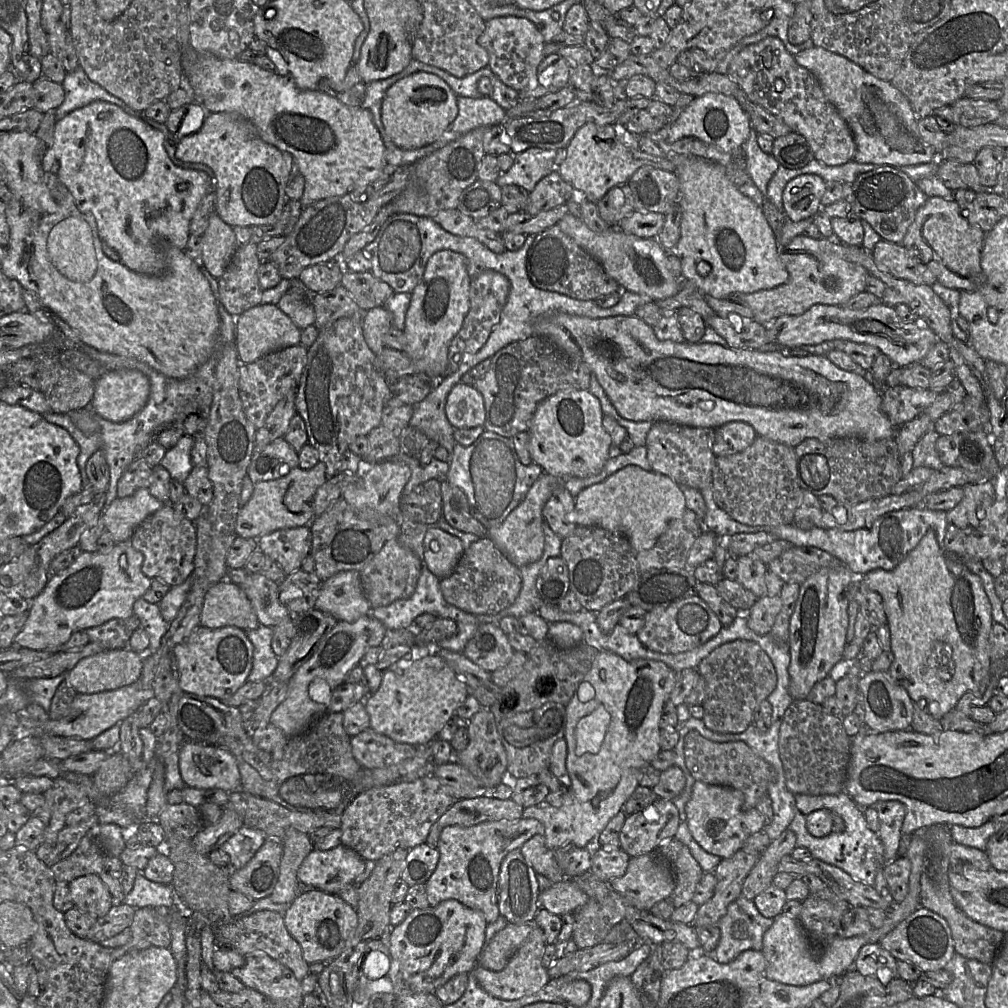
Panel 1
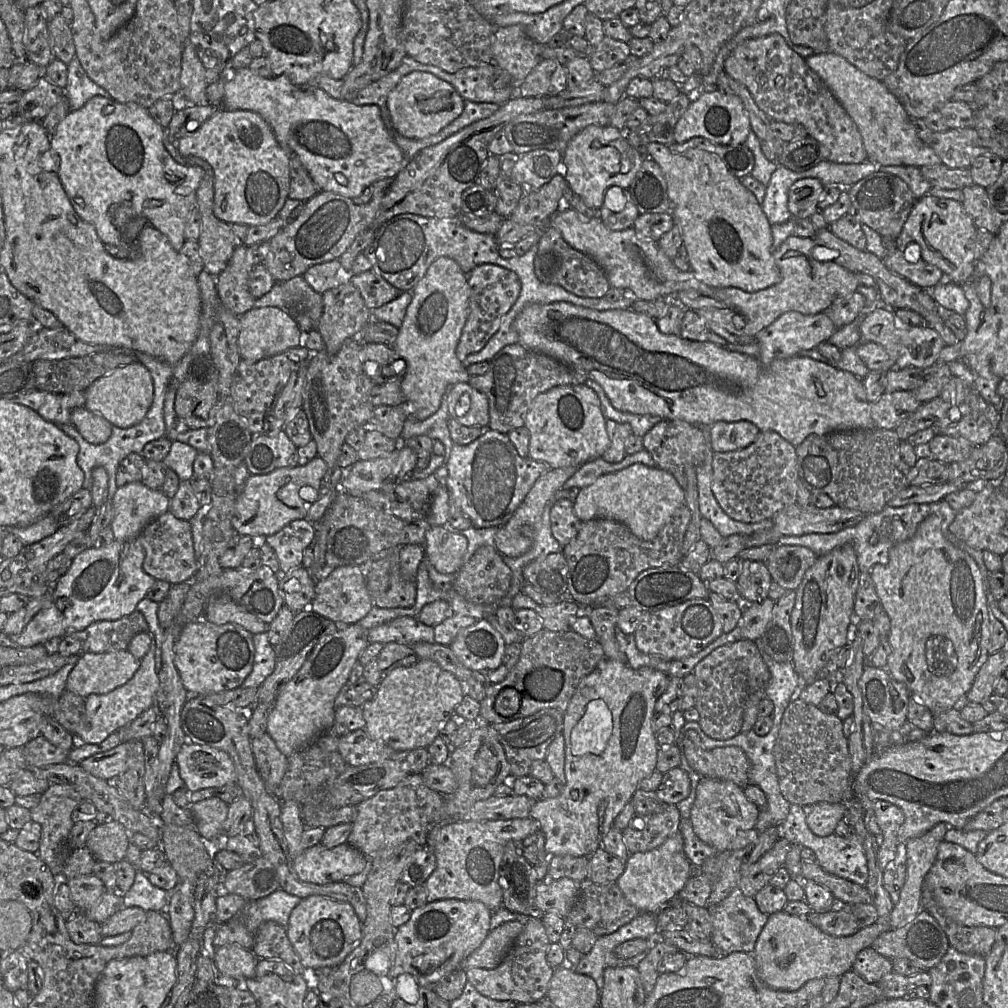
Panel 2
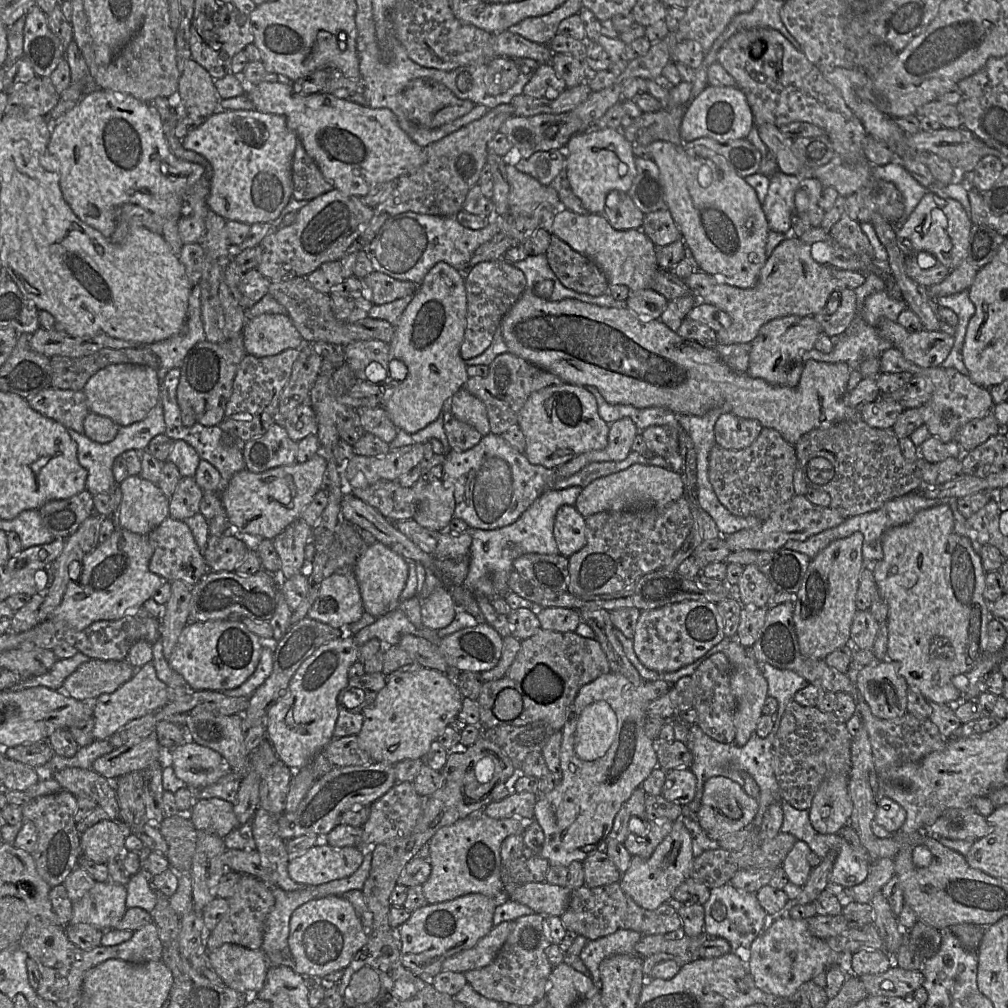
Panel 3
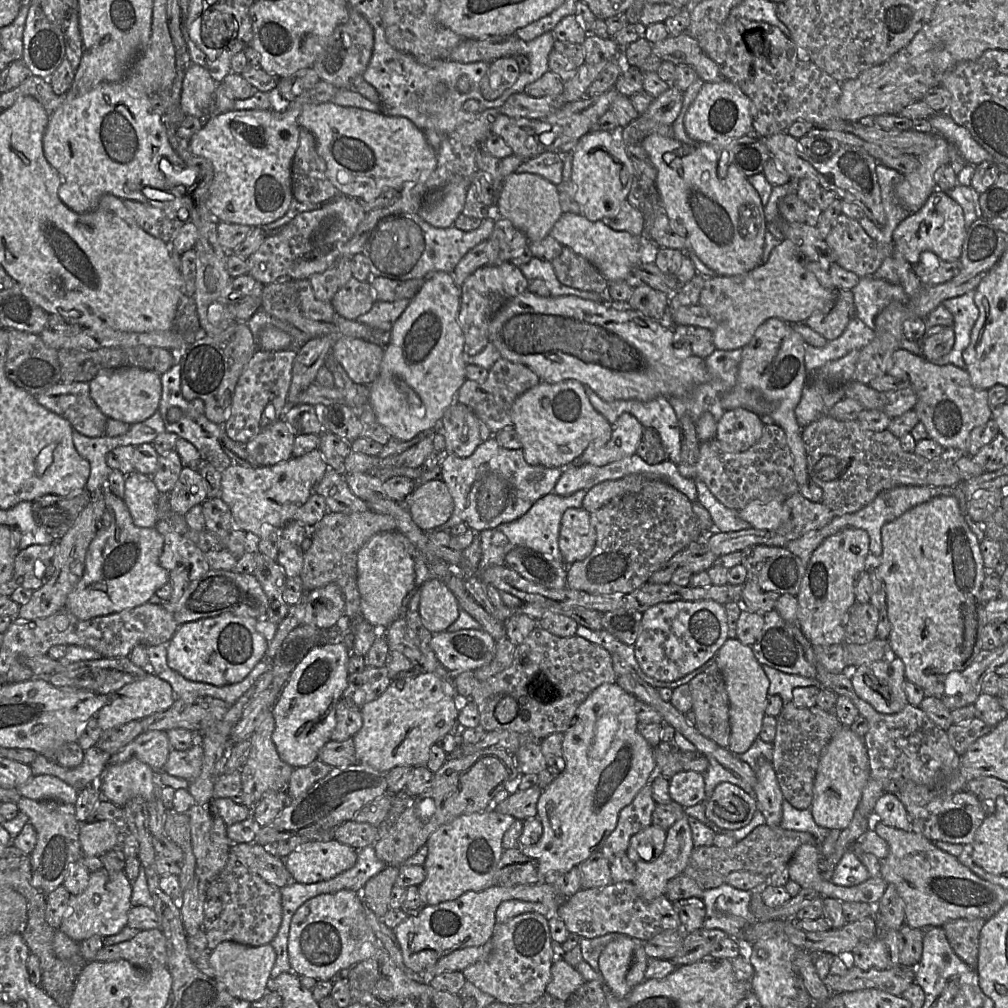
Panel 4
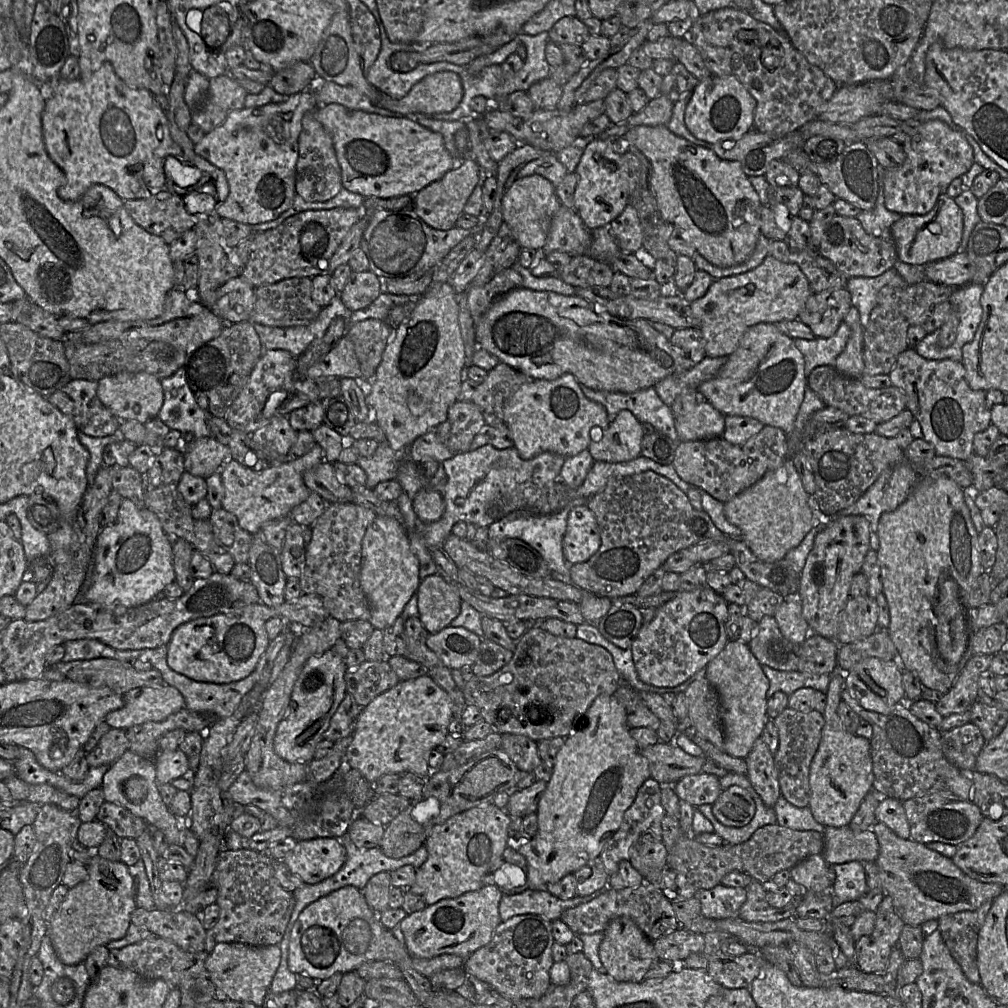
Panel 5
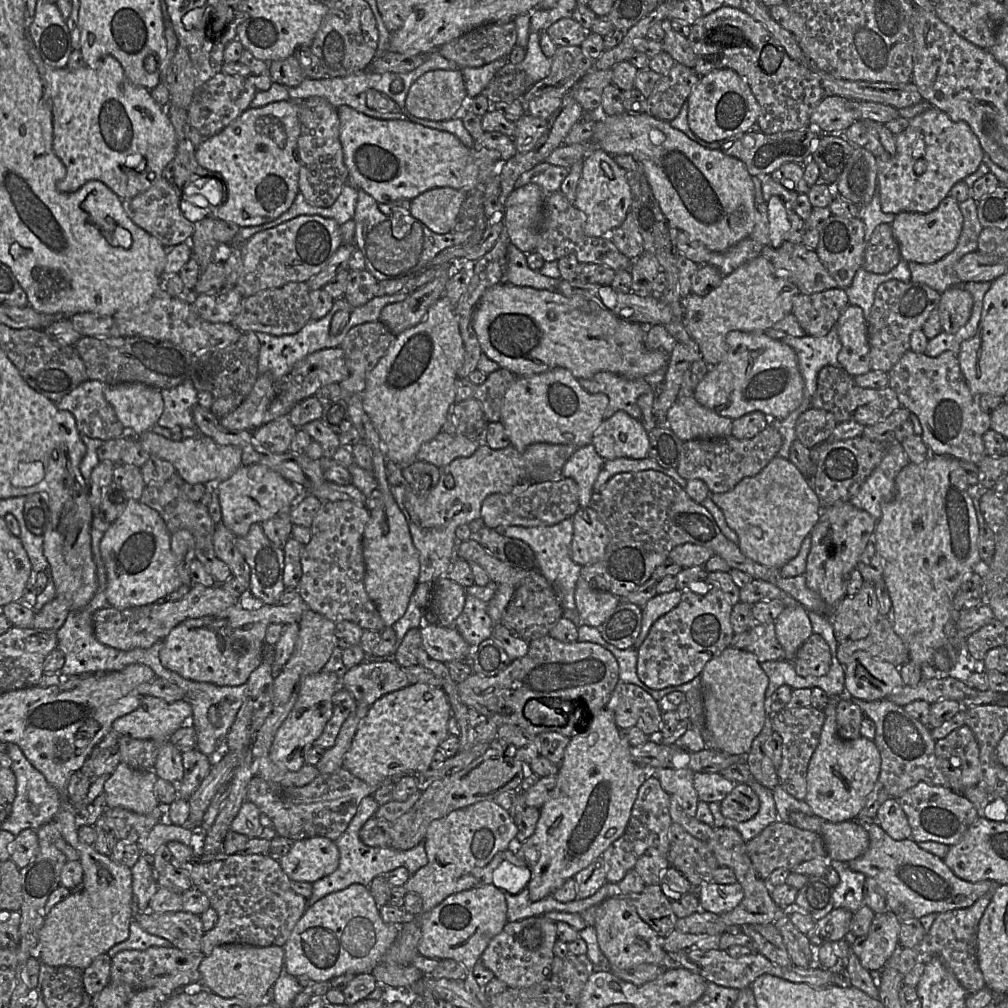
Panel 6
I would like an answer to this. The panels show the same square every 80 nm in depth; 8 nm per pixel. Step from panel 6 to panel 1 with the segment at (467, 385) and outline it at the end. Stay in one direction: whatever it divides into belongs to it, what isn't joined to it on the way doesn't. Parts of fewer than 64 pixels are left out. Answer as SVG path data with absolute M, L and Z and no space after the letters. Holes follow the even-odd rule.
M533 335L525 340L507 345L491 358L489 371L476 379L473 385L484 399L486 410L485 430L505 437L513 437L520 432L529 431L531 420L541 401L560 390L588 390L591 372L586 363L579 358L573 358L541 336Z

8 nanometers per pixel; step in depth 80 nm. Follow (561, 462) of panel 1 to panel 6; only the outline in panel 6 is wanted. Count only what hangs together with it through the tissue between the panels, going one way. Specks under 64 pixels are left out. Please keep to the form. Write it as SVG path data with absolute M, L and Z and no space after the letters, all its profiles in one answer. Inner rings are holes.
M556 367L531 376L518 376L506 392L501 406L501 422L511 445L519 452L535 443L564 444L576 448L591 443L604 421L609 398L604 393L585 391L567 369Z

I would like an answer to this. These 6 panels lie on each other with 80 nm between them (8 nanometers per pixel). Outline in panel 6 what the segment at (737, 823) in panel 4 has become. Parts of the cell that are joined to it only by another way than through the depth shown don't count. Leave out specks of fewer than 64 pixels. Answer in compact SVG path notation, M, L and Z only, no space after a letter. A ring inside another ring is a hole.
M745 783L735 784L733 790L720 802L724 817L744 822L759 811L760 801L752 788Z

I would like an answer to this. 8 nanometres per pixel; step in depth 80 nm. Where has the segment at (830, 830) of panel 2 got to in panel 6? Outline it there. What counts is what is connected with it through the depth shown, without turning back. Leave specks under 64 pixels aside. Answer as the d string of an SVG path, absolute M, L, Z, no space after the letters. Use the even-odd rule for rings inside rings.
M830 698L823 710L825 721L820 741L810 759L806 775L805 802L814 815L832 823L856 820L878 781L881 767L880 754L873 740L862 736L854 740L839 737L836 724L838 699Z

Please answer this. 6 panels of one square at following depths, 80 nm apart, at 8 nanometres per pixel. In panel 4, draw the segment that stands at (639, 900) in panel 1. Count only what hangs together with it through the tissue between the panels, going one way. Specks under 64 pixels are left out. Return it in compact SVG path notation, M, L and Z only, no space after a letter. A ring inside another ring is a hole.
M684 814L667 830L660 856L653 861L635 863L632 883L638 895L651 901L666 894L668 882L684 872L693 848L692 830Z

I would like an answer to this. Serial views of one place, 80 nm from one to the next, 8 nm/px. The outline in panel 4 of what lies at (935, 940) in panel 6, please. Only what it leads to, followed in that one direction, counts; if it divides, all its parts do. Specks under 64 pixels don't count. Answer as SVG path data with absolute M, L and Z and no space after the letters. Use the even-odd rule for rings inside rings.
M960 918L948 921L942 928L945 931L947 940L954 953L965 962L970 968L977 971L978 950L980 932L985 925L986 920L983 918L966 919Z

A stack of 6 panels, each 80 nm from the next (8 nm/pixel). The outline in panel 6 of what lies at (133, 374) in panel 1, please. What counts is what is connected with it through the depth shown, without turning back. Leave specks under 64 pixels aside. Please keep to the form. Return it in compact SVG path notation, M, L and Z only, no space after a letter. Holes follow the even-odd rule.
M139 382L107 385L104 397L131 436L151 430L164 408L161 390Z

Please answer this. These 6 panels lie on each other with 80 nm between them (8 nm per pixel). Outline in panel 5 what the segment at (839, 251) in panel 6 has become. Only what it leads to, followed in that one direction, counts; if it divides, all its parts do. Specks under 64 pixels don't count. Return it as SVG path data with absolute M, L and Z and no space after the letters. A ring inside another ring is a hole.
M837 214L827 224L817 251L830 260L848 279L856 276L879 276L893 268L898 259L890 229L885 229L879 236L874 236L864 230L858 218Z

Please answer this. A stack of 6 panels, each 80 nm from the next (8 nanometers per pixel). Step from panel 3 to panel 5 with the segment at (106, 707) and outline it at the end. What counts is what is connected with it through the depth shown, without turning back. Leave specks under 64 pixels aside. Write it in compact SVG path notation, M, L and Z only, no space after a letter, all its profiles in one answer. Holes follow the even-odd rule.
M168 684L134 688L123 699L123 707L109 712L104 719L111 728L128 730L145 722L162 721L186 707L182 694Z

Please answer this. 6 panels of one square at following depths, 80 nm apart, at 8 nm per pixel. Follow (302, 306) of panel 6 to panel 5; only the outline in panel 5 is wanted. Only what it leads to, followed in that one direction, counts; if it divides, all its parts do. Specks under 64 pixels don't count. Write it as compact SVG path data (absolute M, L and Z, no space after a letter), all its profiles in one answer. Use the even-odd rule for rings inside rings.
M289 278L256 288L254 310L248 322L281 328L308 326L322 309L312 299L311 278Z

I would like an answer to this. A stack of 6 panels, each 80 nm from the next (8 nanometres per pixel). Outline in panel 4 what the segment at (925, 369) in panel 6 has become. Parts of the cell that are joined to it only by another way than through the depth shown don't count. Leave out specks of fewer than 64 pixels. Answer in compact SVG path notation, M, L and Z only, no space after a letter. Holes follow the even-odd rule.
M898 348L892 354L886 374L912 386L917 396L913 410L924 425L928 437L940 444L947 455L966 454L971 430L991 419L988 391L974 388L965 369L953 364L937 365L922 355Z

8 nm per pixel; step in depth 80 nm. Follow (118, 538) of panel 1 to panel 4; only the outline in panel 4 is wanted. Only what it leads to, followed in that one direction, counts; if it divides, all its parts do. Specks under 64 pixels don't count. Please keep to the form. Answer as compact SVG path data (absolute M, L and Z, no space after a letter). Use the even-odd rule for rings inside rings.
M134 471L125 478L124 502L134 524L142 528L153 528L158 523L156 502L159 496L152 478Z

